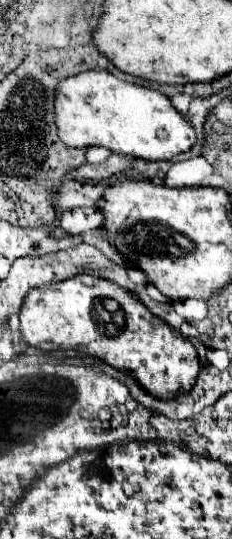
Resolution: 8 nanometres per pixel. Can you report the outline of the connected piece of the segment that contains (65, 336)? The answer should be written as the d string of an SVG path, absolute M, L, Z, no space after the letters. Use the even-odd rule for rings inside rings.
M79 274L31 290L23 300L19 320L21 336L29 346L53 350L57 338L57 350L81 348L87 356L99 358L101 362L135 376L139 384L159 400L187 394L195 386L201 370L197 350L185 336L153 316L139 300L131 298L115 282L89 274ZM53 322L57 322L57 332L53 330Z

